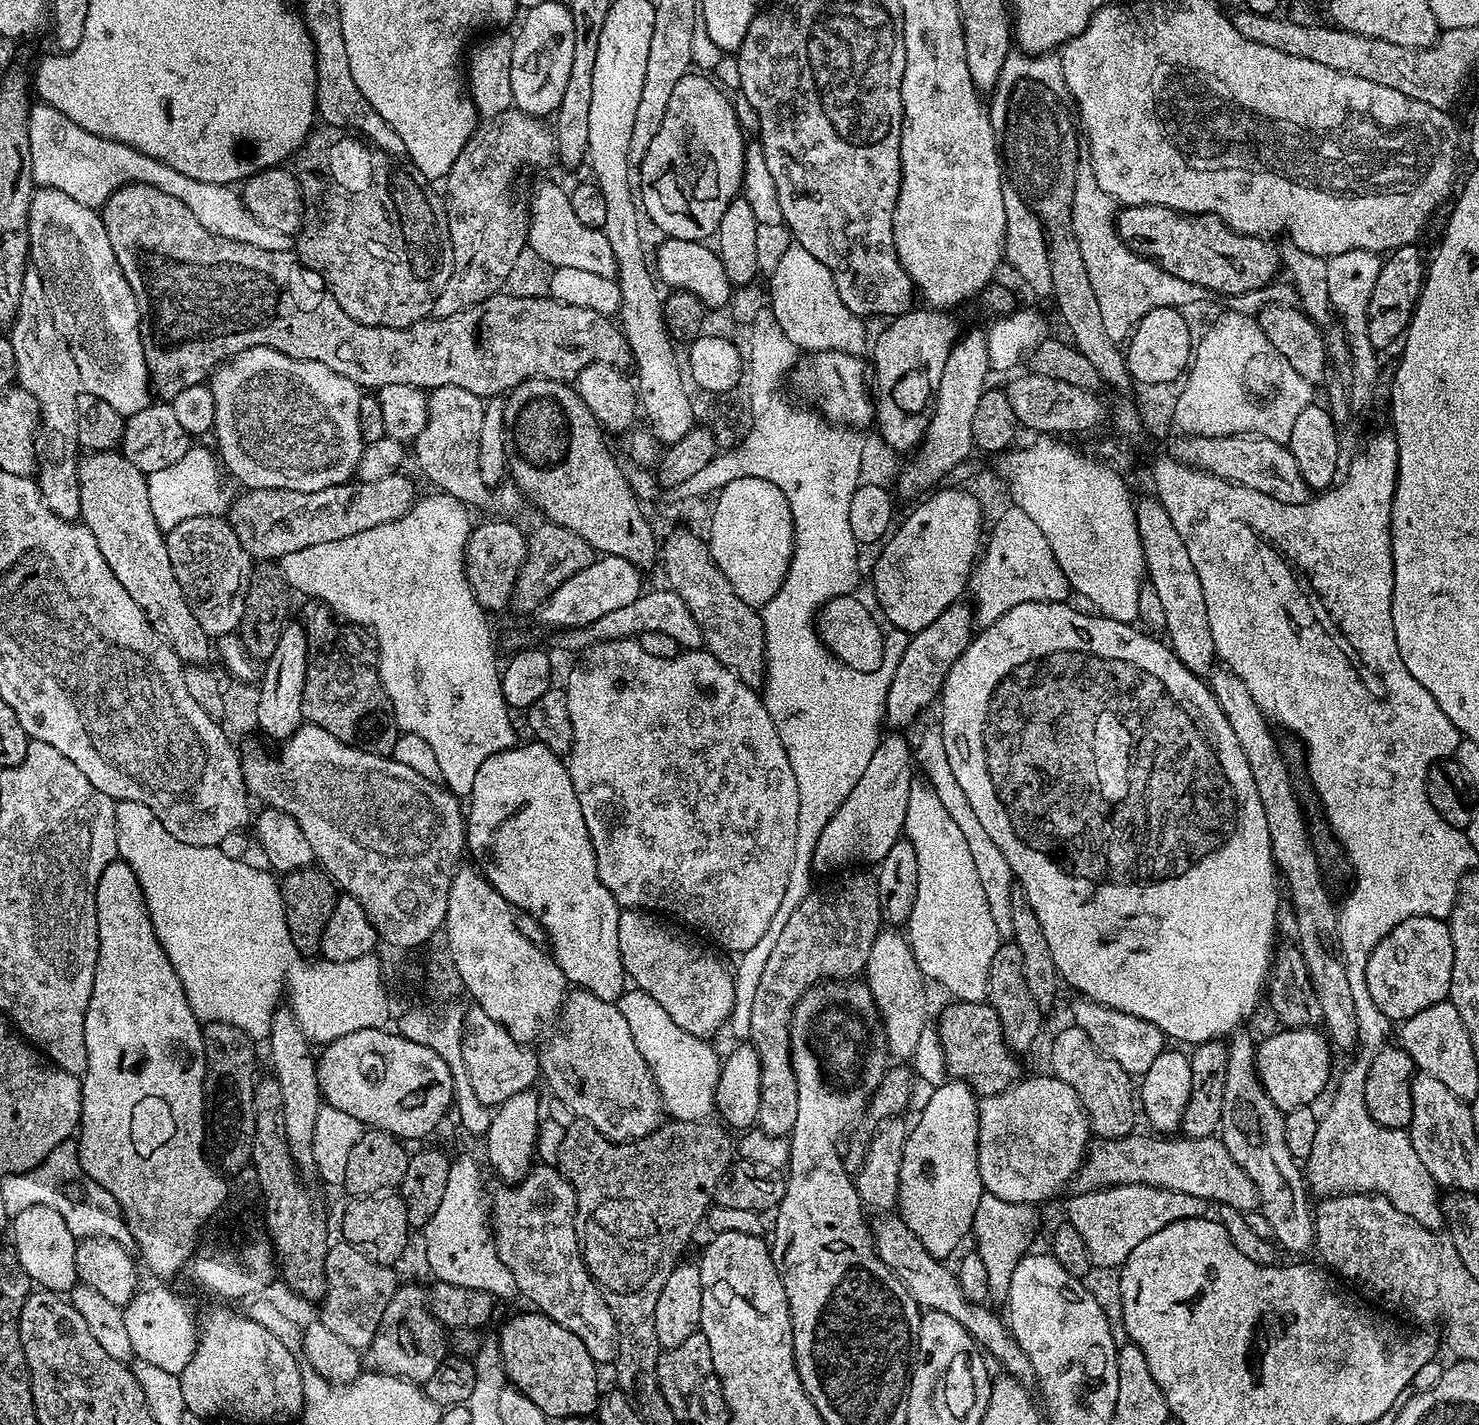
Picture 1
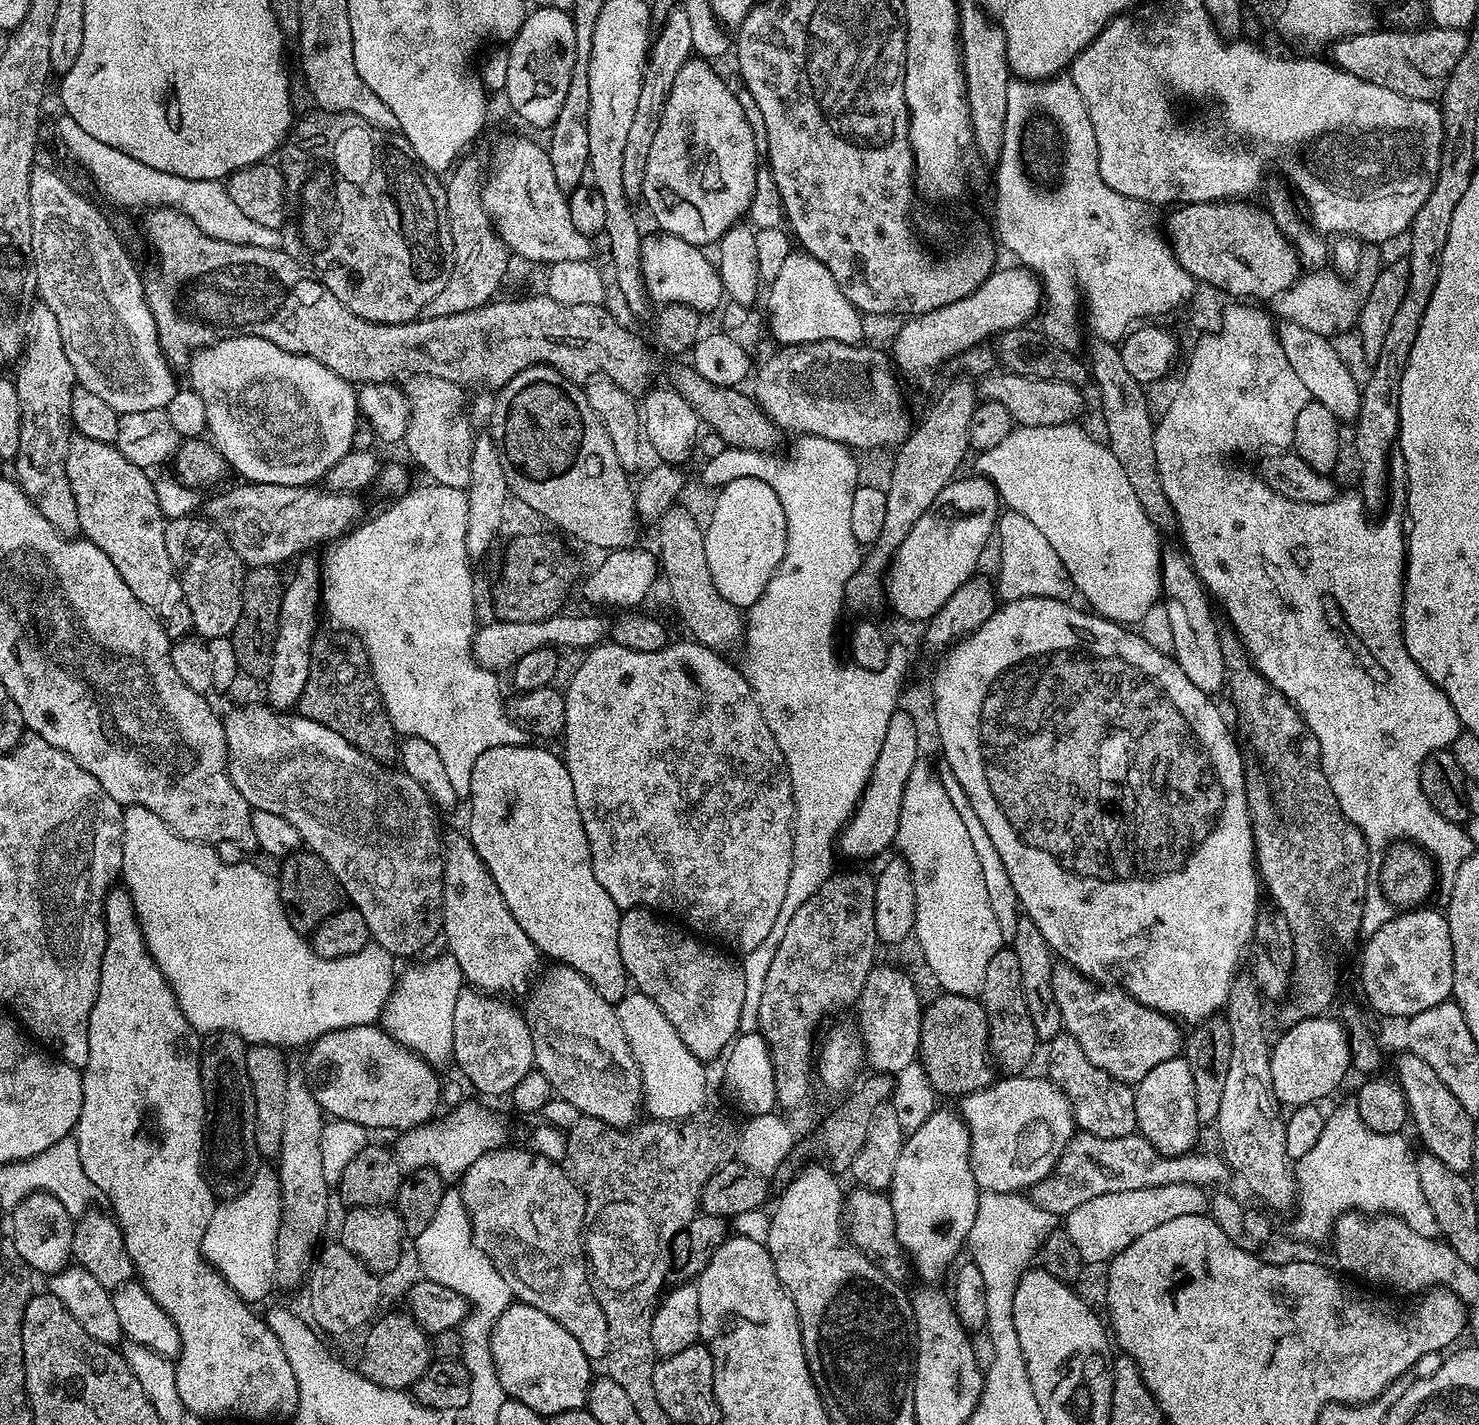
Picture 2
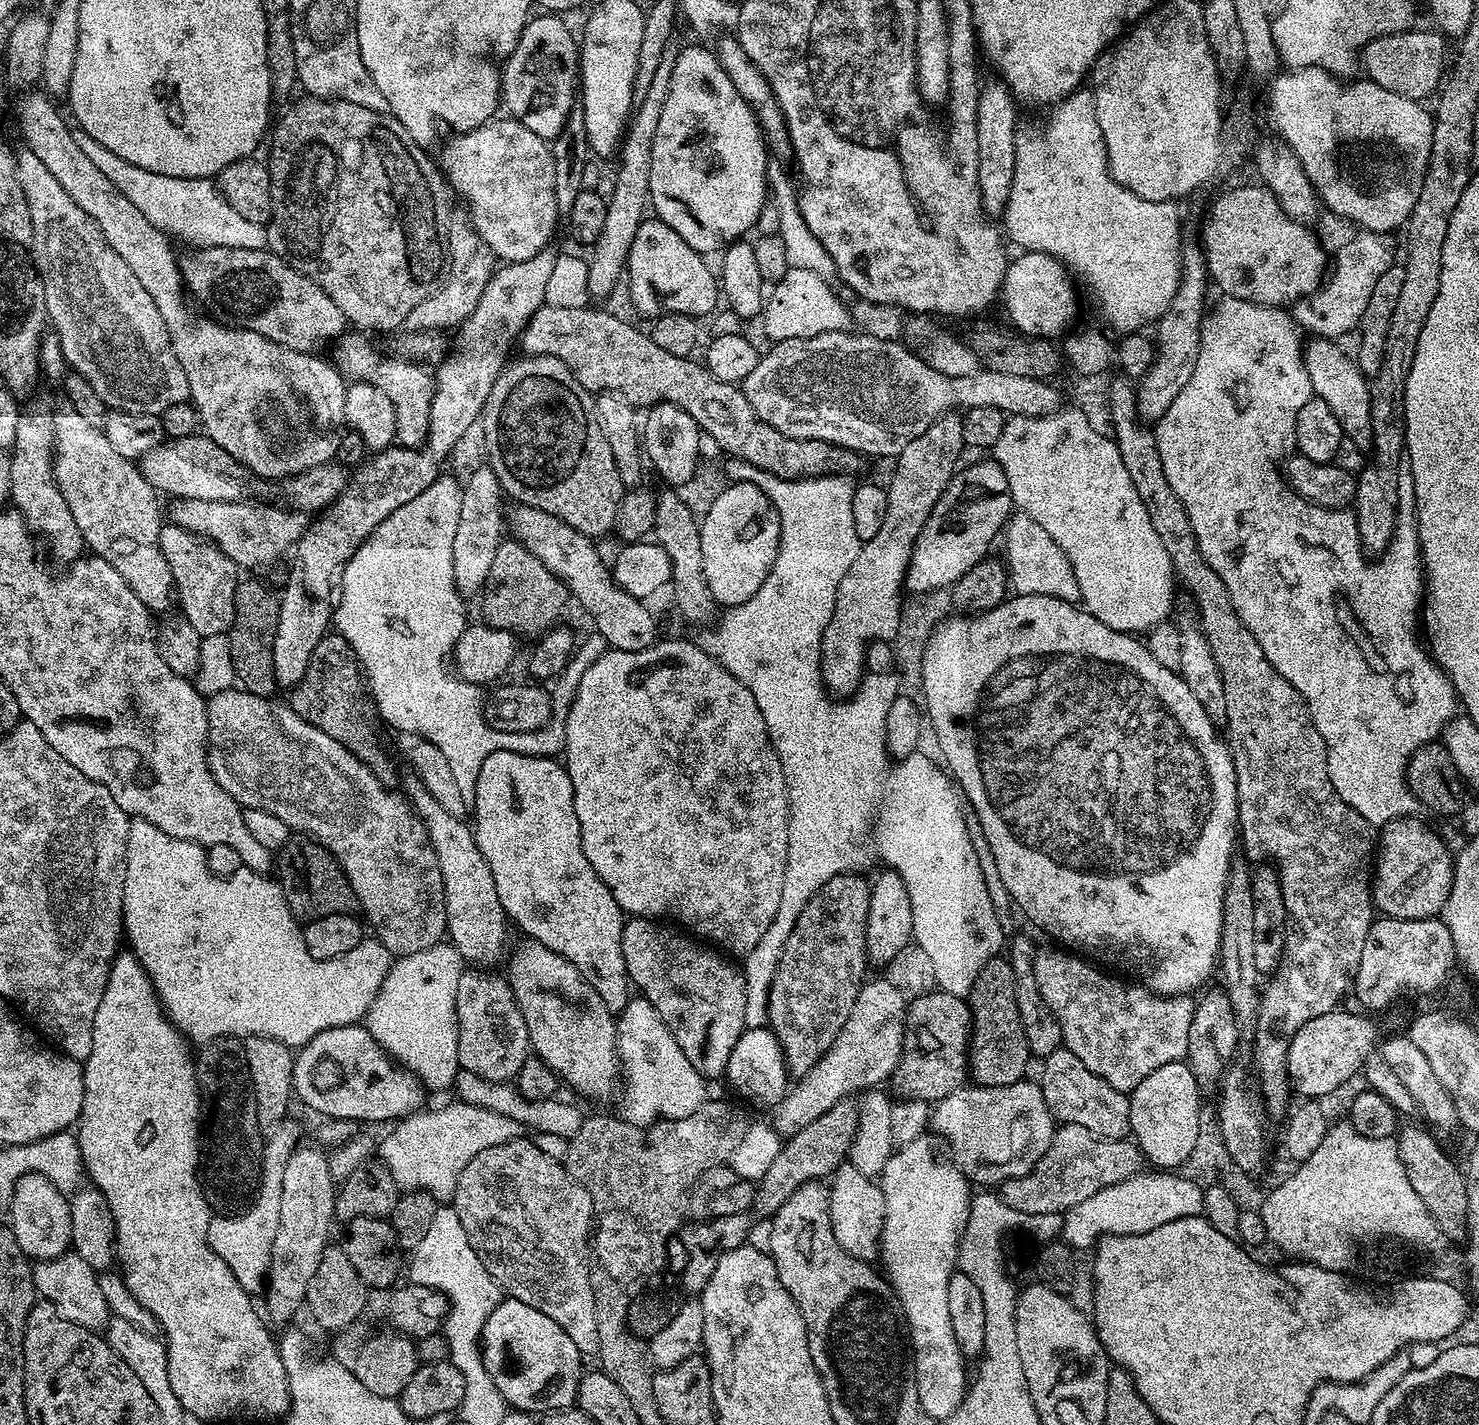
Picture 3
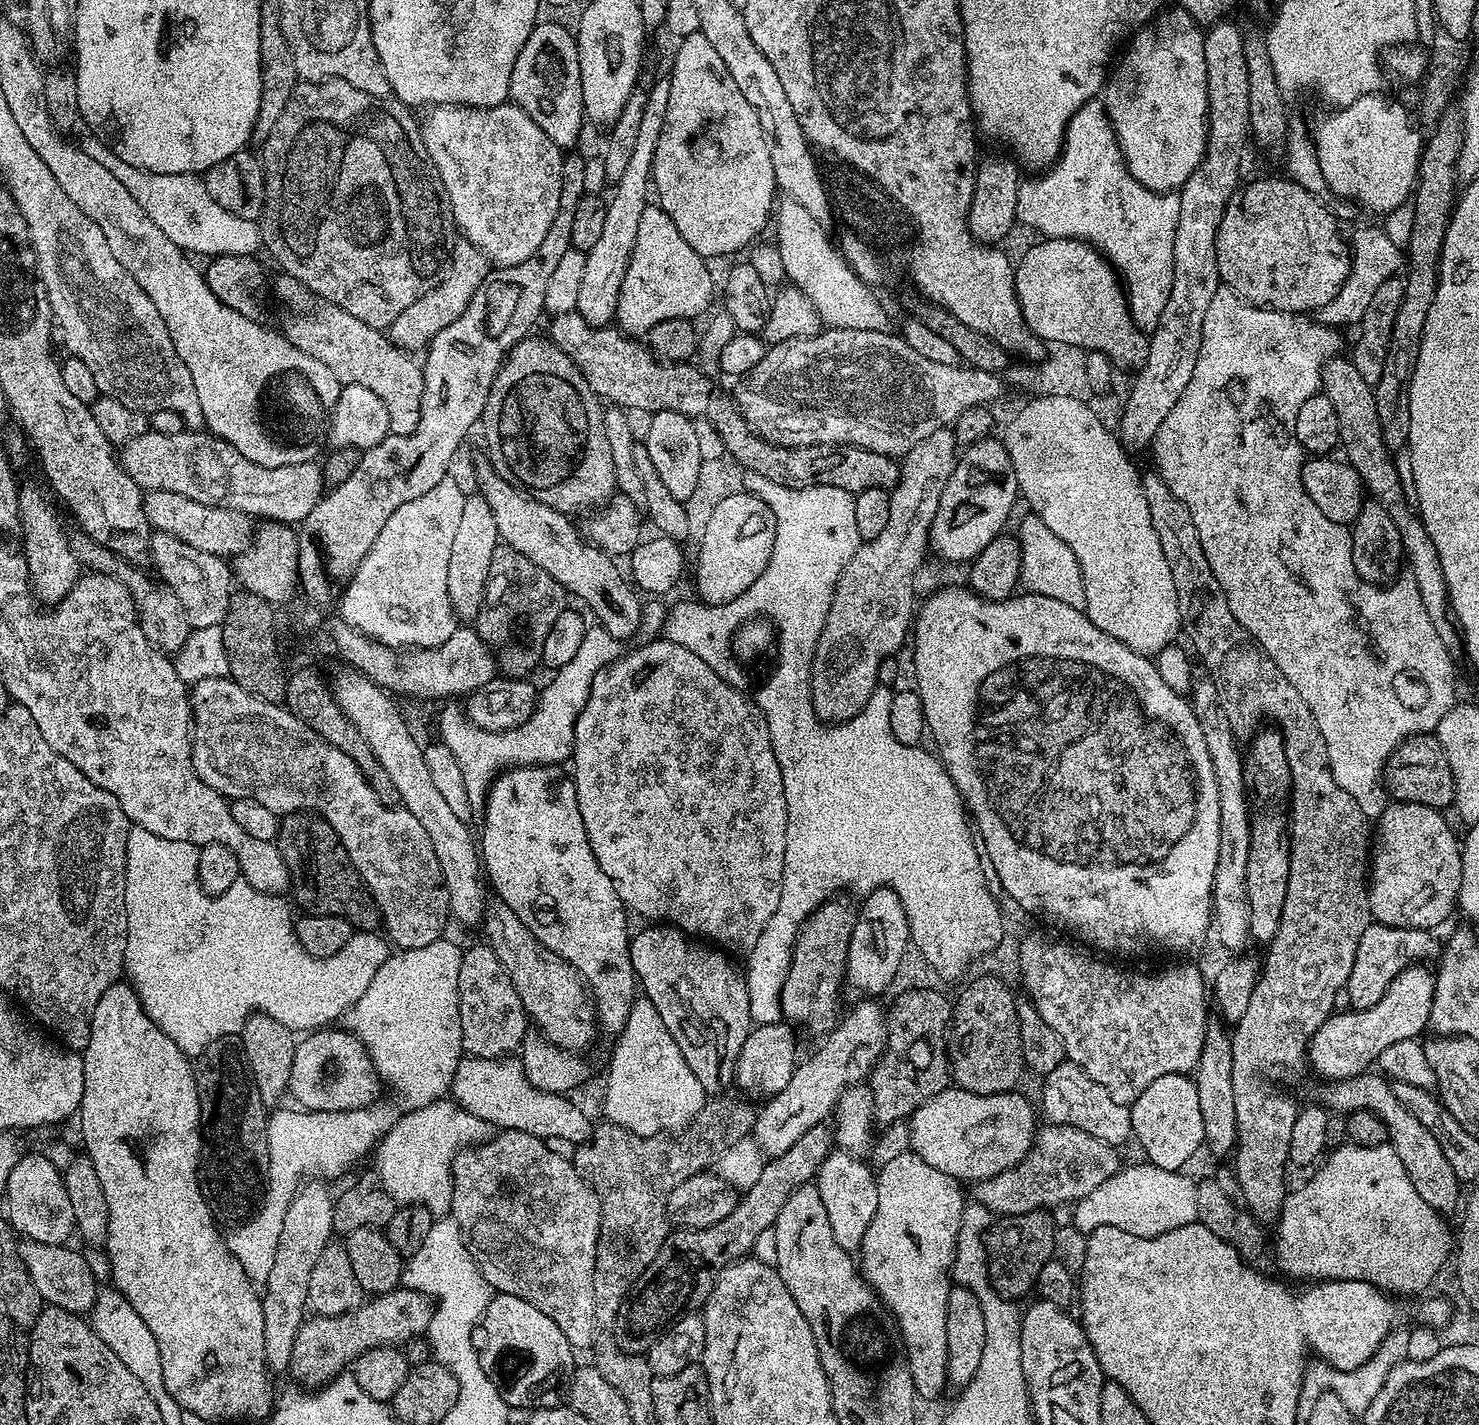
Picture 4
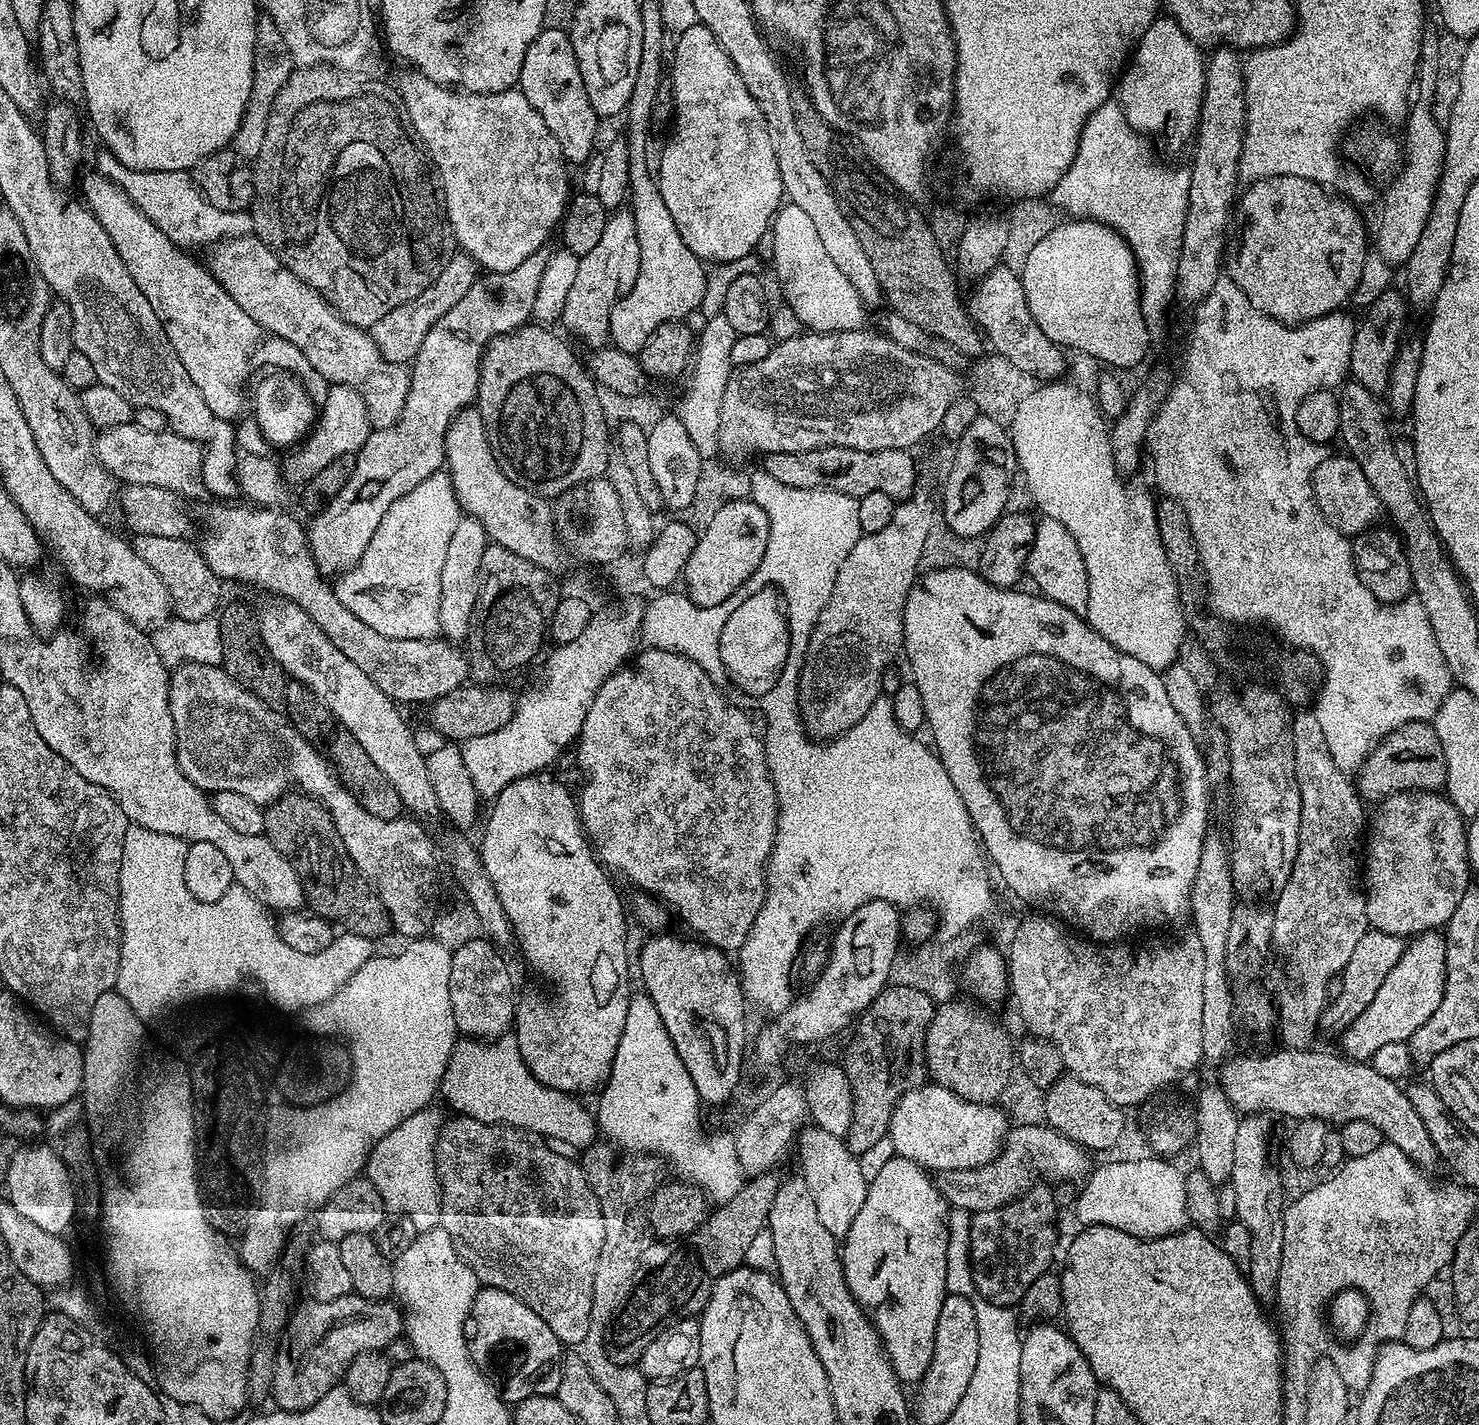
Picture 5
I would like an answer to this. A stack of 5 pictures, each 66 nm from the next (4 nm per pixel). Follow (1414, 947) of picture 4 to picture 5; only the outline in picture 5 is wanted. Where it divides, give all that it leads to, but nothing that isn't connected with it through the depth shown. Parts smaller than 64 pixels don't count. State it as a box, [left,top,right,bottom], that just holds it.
[1318,930,1406,1038]

